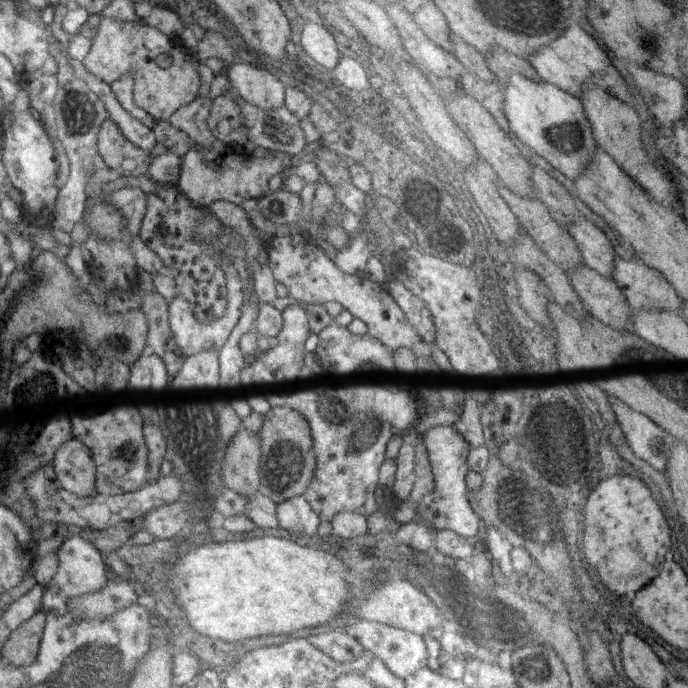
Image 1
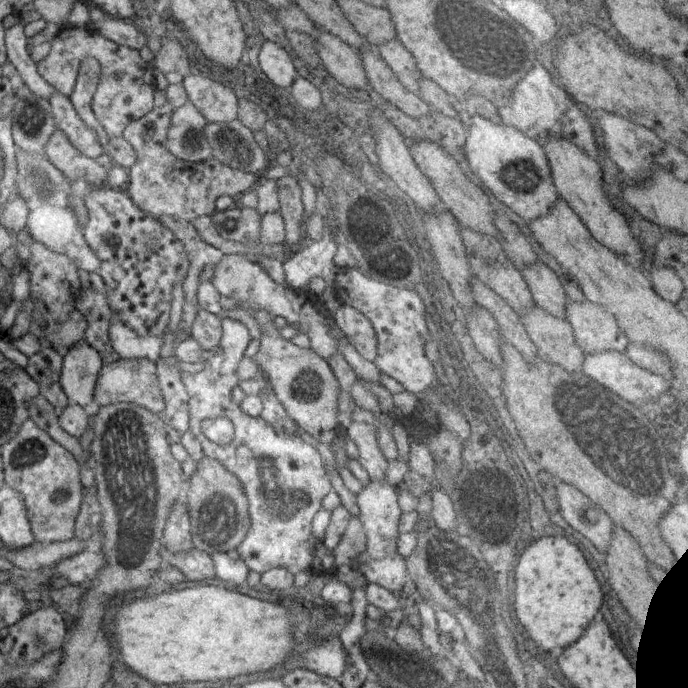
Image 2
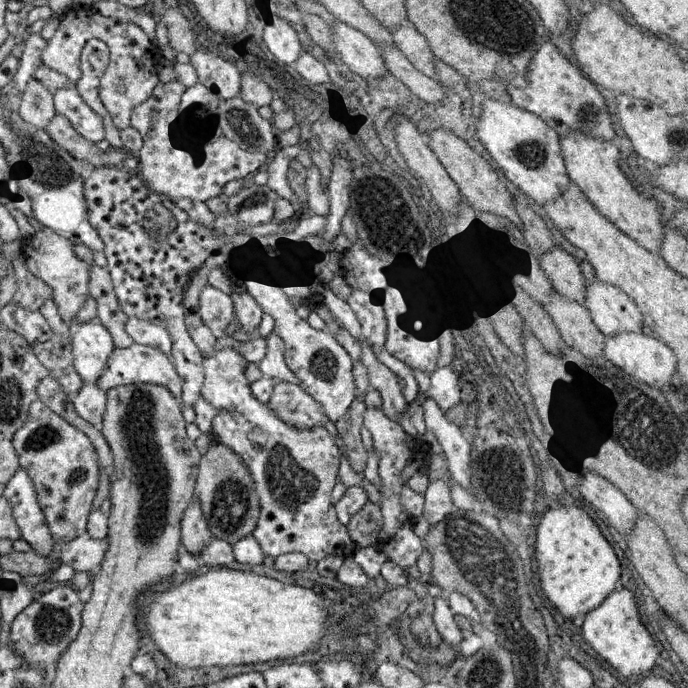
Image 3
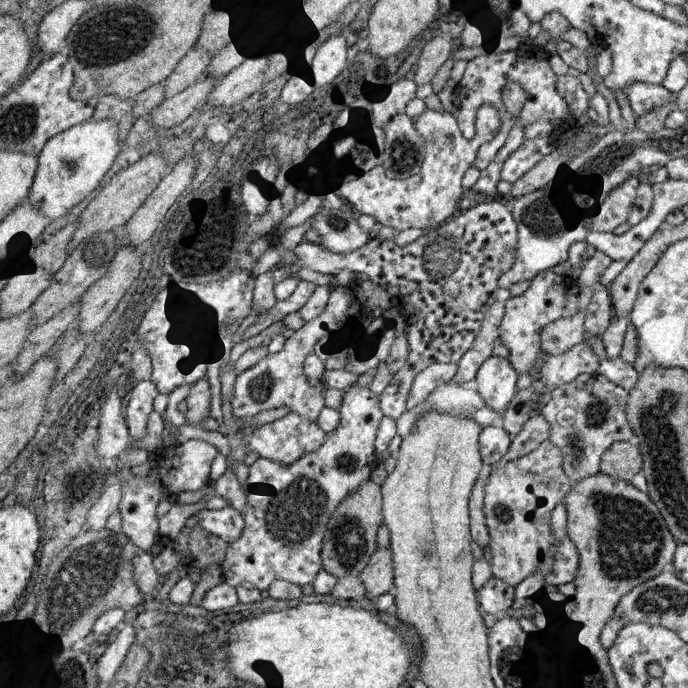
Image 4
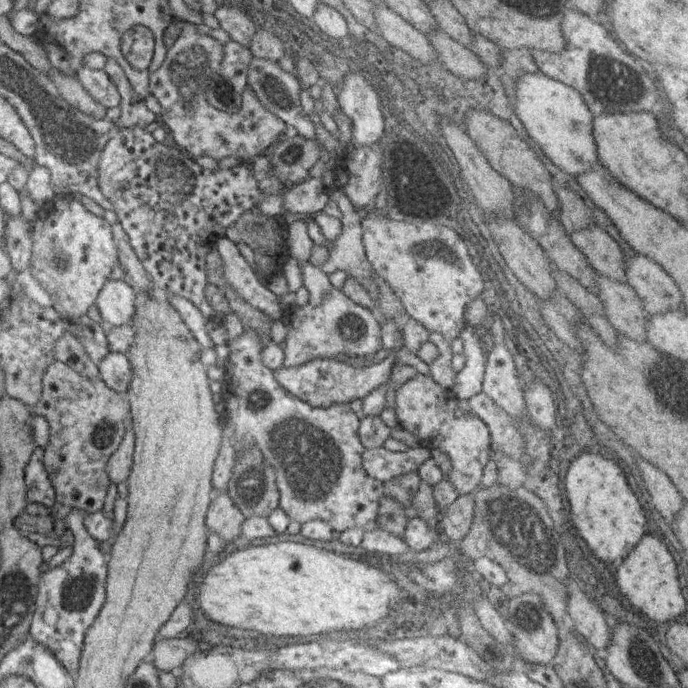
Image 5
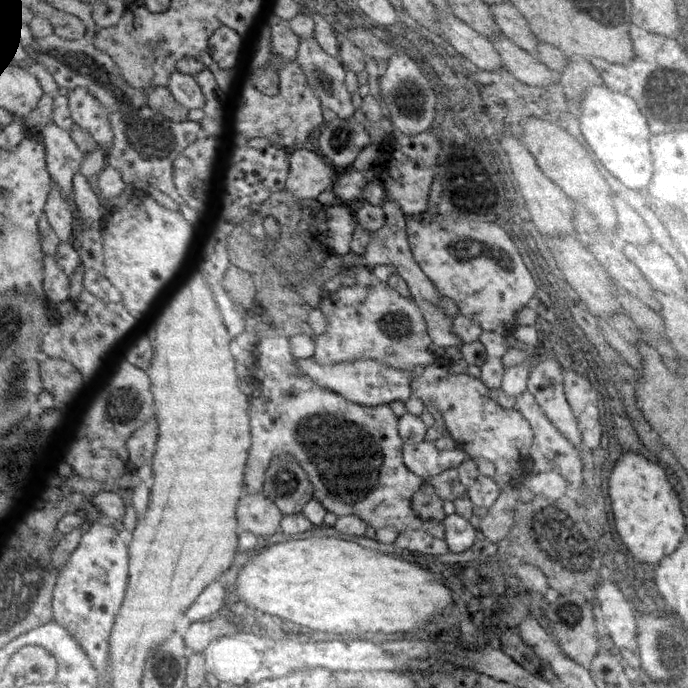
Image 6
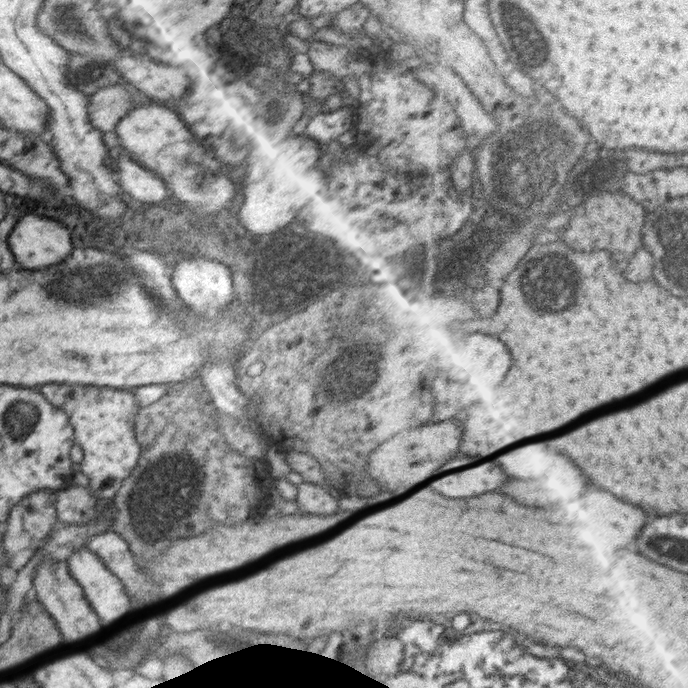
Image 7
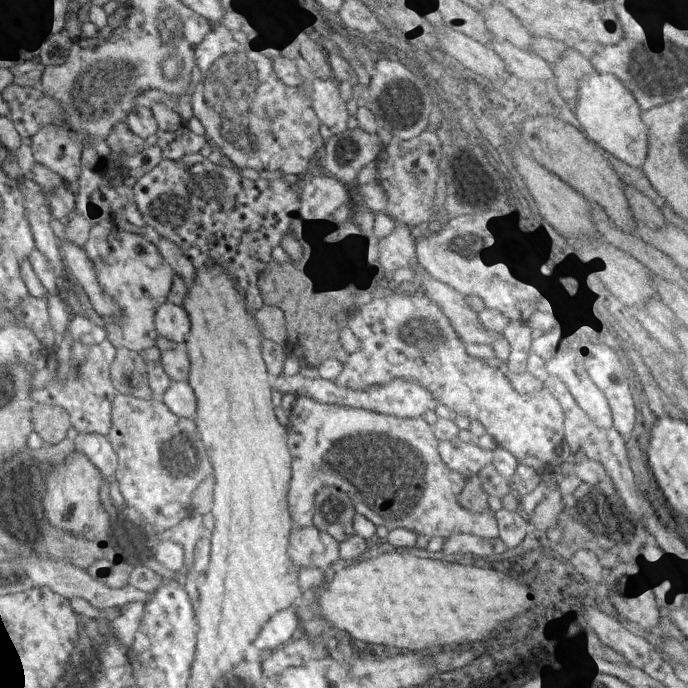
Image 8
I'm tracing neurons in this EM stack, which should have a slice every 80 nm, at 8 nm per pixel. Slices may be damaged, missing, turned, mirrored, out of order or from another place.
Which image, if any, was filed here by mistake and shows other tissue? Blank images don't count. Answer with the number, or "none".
7

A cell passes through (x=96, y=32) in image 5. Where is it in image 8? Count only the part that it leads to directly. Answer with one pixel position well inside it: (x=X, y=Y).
(x=100, y=84)

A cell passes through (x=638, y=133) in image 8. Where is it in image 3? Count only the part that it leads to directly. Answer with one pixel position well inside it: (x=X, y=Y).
(x=525, y=149)

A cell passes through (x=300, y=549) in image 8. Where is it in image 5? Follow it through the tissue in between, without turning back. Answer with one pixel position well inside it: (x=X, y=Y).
(x=223, y=518)

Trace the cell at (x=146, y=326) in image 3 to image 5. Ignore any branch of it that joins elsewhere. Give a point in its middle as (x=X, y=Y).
(x=193, y=319)

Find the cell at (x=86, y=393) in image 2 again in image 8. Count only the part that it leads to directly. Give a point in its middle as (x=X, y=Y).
(x=173, y=323)

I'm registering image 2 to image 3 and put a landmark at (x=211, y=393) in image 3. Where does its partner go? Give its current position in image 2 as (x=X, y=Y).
(x=198, y=411)

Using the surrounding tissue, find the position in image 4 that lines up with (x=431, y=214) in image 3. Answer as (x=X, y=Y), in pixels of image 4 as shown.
(x=166, y=230)

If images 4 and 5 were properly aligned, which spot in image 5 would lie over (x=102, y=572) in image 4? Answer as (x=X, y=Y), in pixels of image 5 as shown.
(x=498, y=520)

